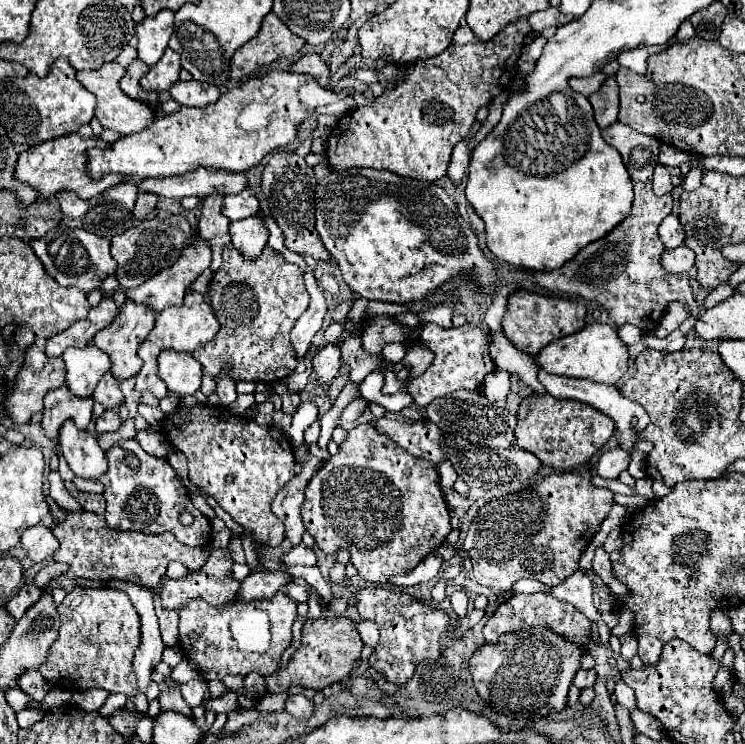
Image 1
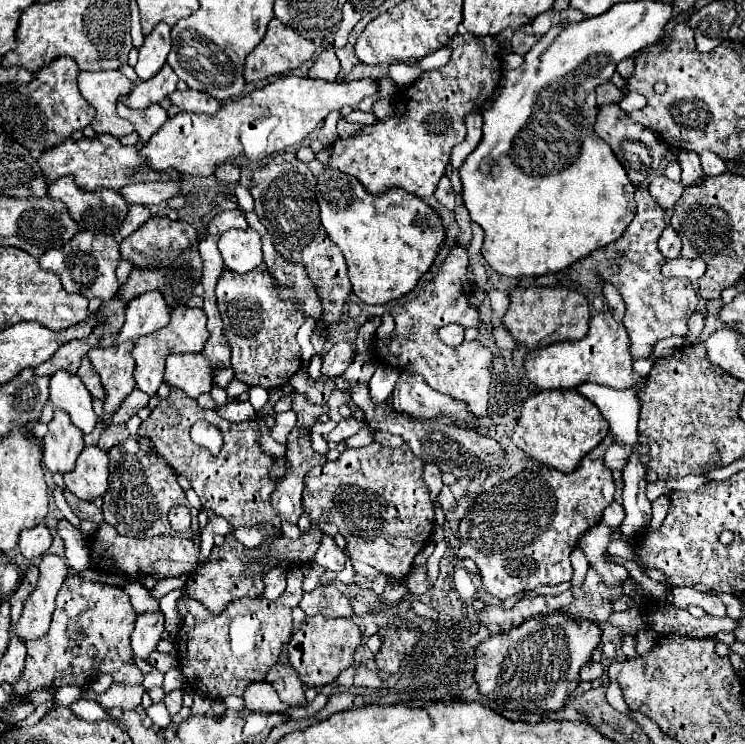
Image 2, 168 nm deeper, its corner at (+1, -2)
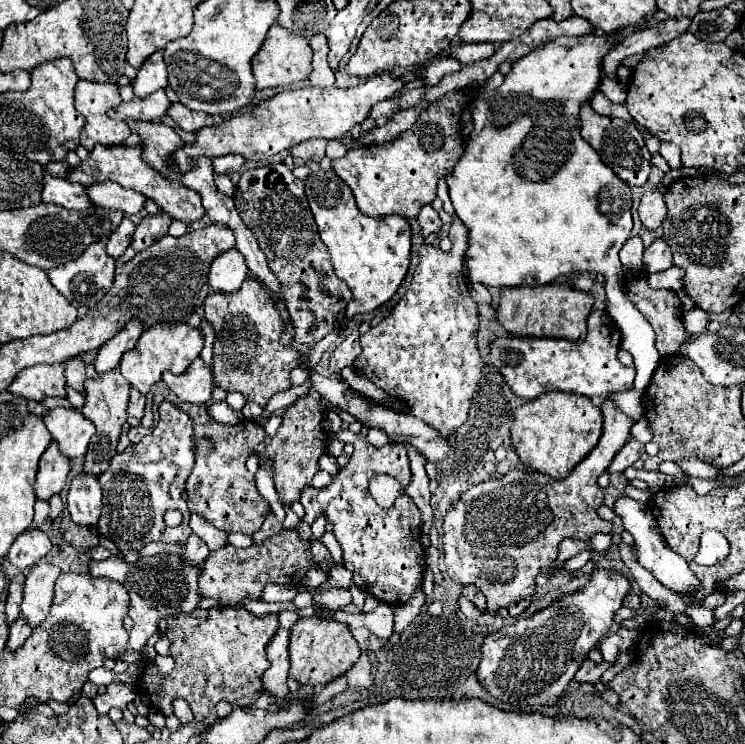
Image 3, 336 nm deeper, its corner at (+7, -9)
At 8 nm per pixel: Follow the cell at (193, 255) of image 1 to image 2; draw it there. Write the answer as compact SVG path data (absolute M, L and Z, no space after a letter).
M148 291L134 297L126 309L126 321L116 337L116 343L136 341L142 335L154 333L166 327L170 321L170 309L164 303L162 293Z

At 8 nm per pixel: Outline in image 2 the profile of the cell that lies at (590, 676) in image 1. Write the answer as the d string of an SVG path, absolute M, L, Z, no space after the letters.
M588 661L588 663L580 669L580 681L594 681L594 679L600 679L602 673L604 673L604 669L602 669L600 663Z

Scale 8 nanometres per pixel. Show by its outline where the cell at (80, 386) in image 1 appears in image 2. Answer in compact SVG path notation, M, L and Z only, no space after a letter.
M58 371L50 379L50 401L56 409L70 415L72 425L76 425L82 435L94 431L98 417L92 409L92 397L78 375Z

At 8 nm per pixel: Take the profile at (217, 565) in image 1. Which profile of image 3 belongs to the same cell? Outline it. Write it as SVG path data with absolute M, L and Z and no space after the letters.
M282 530L280 534L264 540L260 546L250 546L242 550L226 544L220 550L210 552L210 556L204 562L204 570L198 578L198 590L202 598L218 600L222 606L238 606L246 600L260 600L262 588L270 582L298 586L310 570L310 566L312 558L308 542L302 540L296 530Z

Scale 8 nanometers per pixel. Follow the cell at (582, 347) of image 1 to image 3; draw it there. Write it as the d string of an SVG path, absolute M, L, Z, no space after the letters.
M594 310L588 316L588 336L584 342L574 344L570 340L558 338L518 338L504 336L492 342L492 362L502 378L508 382L516 396L534 400L544 392L560 390L588 396L594 404L602 404L606 394L612 390L626 390L634 384L636 370L626 368L618 360L620 350L620 330L616 322L604 314L604 310Z

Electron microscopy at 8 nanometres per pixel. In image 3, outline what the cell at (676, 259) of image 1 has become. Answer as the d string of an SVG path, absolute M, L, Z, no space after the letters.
M672 266L668 270L662 270L662 272L656 272L656 274L650 274L648 276L648 282L652 288L666 288L666 290L682 290L684 286L684 270L678 268L678 266Z

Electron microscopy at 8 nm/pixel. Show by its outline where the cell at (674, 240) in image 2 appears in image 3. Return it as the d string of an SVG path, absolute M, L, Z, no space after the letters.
M660 238L660 240L654 240L646 250L644 250L644 266L646 270L652 274L652 272L660 272L660 270L666 270L672 266L672 252L670 252L670 246L666 246L666 242Z

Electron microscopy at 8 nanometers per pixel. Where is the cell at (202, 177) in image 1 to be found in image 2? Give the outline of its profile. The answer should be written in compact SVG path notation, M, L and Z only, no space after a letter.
M132 183L120 189L128 205L156 205L180 193L180 183Z

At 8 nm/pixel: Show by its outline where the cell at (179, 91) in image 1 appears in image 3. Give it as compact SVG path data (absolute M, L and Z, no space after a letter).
M176 102L176 104L170 104L168 108L168 116L184 130L188 132L194 132L194 130L200 130L204 126L212 126L212 116L210 114L202 114L202 112L194 112L190 110L188 106Z

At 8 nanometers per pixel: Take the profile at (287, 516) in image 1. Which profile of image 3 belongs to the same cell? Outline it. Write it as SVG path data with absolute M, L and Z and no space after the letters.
M310 388L308 394L296 398L294 404L290 404L284 414L282 414L282 426L278 428L276 436L272 438L270 446L260 452L262 458L270 456L276 460L276 474L274 474L274 482L276 482L276 490L280 496L280 502L284 506L292 506L292 502L300 500L300 492L304 486L308 486L314 478L314 474L320 470L318 466L318 458L326 452L326 440L328 434L320 428L320 422L324 418L324 412L318 404L320 394L316 394L314 388Z

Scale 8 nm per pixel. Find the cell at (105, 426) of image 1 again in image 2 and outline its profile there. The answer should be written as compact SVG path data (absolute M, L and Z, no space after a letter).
M134 389L126 399L124 403L120 405L120 409L112 415L112 423L110 425L120 425L120 423L126 423L132 415L136 415L142 407L146 407L150 401L150 397L146 393L142 393L140 389Z

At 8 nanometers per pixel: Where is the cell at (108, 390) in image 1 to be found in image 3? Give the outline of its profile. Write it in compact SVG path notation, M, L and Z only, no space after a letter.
M72 358L66 366L66 382L70 388L78 390L80 394L84 394L84 380L86 380L86 372L84 372L84 360L82 358Z

